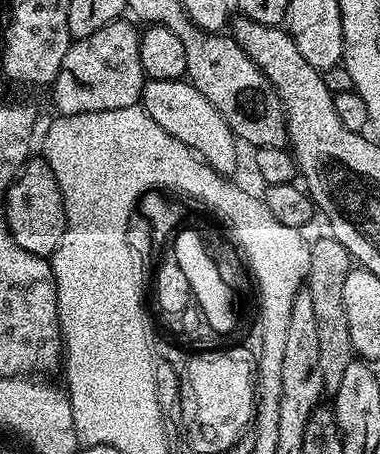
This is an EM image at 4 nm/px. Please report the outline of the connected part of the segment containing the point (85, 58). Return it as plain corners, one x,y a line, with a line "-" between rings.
112,21
104,28
92,32
92,36
71,41
62,61
60,72
52,83
54,106
58,109
59,115
104,112
116,108
128,108
141,103
144,75
140,64
140,30
133,21
130,21
131,23
122,21

